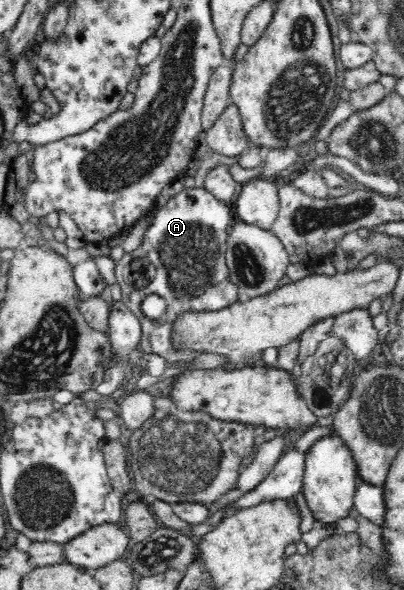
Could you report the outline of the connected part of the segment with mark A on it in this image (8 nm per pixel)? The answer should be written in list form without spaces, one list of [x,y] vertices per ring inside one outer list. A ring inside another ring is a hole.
[[[194,187],[184,188],[167,204],[156,211],[149,227],[144,234],[142,244],[124,256],[116,264],[115,278],[123,294],[122,302],[137,316],[141,324],[140,353],[157,353],[165,357],[167,363],[189,361],[201,355],[191,348],[175,350],[171,346],[171,327],[175,319],[183,311],[213,312],[225,309],[238,301],[237,286],[230,280],[229,268],[226,264],[227,237],[234,221],[232,205],[217,199],[207,189]],[[150,295],[158,295],[166,301],[166,311],[157,319],[150,319],[141,311],[141,303]]]

